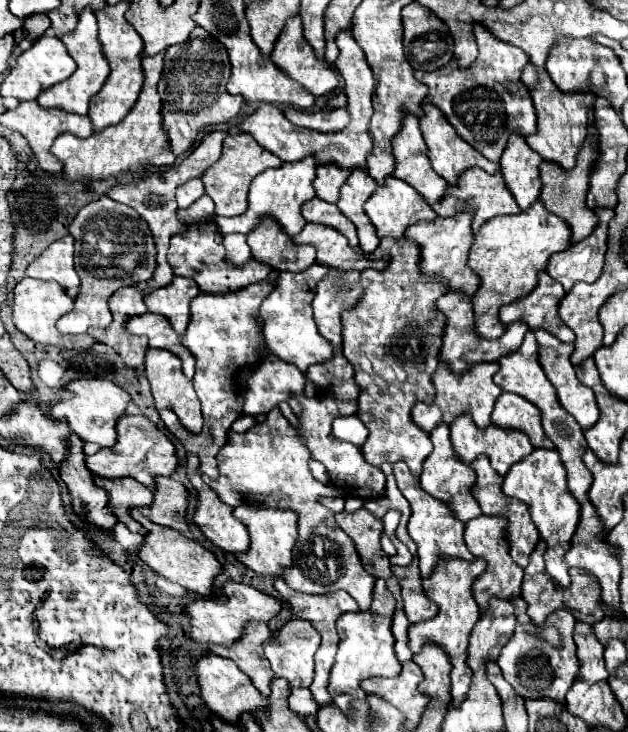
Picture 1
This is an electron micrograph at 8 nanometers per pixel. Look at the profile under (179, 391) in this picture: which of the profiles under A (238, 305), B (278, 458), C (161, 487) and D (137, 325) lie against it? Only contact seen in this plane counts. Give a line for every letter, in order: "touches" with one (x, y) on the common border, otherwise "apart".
A: touches (180, 420)
B: apart
C: apart
D: touches (174, 355)

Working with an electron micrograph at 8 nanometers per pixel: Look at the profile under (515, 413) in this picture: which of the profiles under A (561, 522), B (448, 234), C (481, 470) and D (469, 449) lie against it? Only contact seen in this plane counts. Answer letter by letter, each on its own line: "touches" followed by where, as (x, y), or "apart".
A: touches (544, 448)
B: apart
C: apart
D: touches (515, 430)

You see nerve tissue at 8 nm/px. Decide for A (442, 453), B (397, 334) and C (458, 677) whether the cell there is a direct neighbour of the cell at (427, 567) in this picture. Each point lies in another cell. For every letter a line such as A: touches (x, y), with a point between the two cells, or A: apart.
A: touches (440, 501)
B: touches (408, 468)
C: touches (448, 556)

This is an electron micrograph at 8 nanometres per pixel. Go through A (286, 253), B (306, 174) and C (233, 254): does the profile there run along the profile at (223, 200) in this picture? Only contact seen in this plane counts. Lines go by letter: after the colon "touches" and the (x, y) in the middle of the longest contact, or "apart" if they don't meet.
A: apart
B: touches (247, 194)
C: apart

